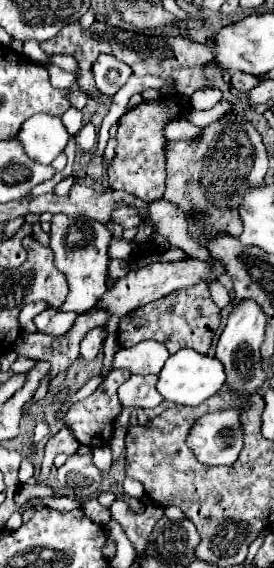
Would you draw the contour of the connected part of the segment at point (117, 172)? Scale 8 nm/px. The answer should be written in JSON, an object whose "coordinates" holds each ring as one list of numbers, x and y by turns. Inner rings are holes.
{"coordinates":[[166,98,162,102,142,102,134,110,128,110,120,122,118,122,118,146,116,156,108,164,108,176,110,176,110,188,112,190,124,190,128,194,134,194,146,202,162,198,166,190,166,172,164,172,164,144,166,138,162,134,164,124,178,118,180,112,188,108,188,100,184,98]]}

